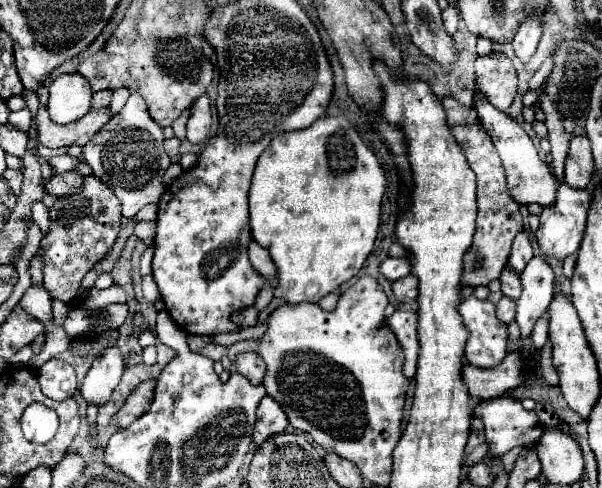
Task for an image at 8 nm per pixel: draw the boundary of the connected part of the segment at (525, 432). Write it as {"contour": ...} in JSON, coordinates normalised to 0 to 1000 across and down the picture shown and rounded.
{"contour":[[[850,811],[797,820],[787,832],[787,852],[804,865],[804,898],[811,910],[811,930],[824,934],[824,939],[837,934],[854,914],[890,914],[890,906],[897,902],[897,889],[900,889],[900,869],[894,865],[890,848],[870,840],[867,828]]]}

